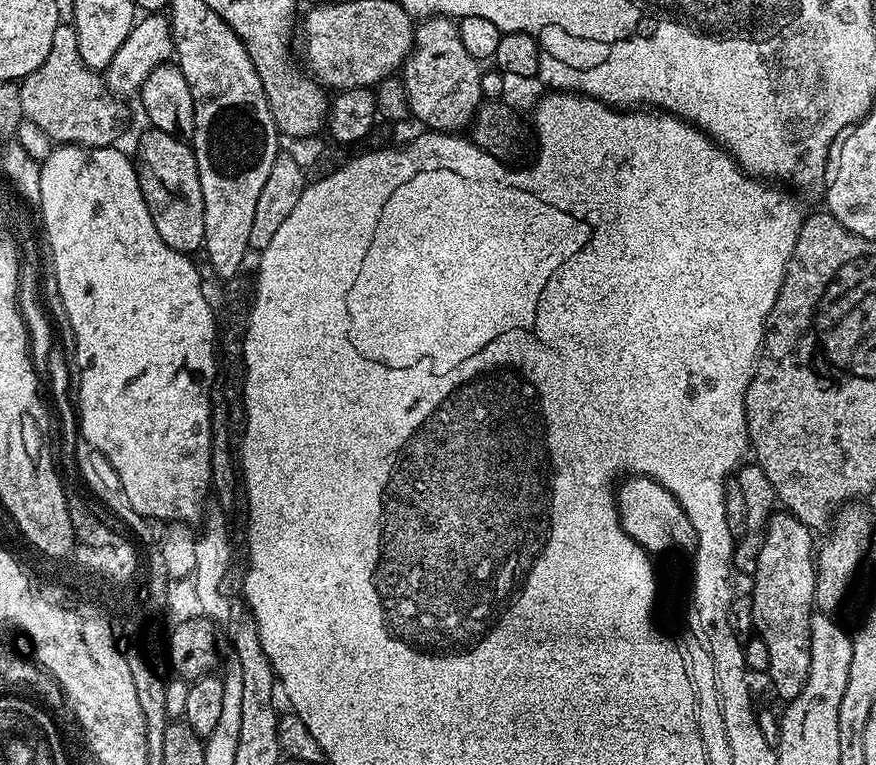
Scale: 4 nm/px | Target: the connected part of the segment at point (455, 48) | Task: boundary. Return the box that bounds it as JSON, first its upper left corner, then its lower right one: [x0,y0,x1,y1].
[402,16,482,134]

